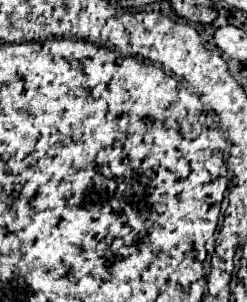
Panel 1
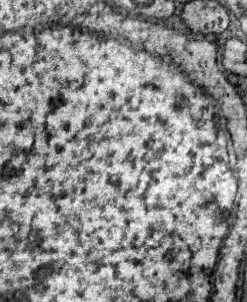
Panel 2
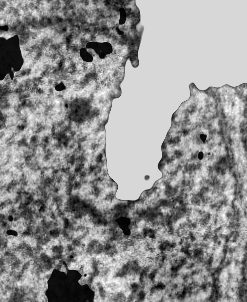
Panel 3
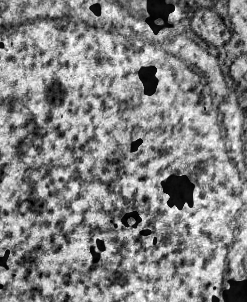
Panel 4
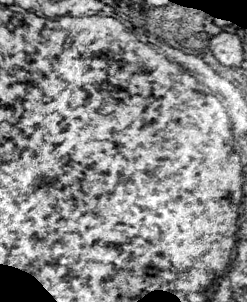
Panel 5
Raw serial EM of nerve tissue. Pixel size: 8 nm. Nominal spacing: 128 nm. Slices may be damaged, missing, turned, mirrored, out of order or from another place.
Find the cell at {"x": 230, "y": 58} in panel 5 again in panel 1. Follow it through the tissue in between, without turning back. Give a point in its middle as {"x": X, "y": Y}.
{"x": 234, "y": 43}

